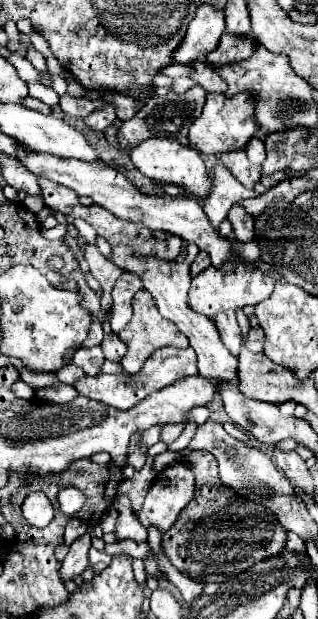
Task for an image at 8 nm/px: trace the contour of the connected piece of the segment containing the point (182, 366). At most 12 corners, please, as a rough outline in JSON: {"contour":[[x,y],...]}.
{"contour":[[161,348],[131,378],[83,376],[79,396],[129,410],[197,374],[193,348]]}

